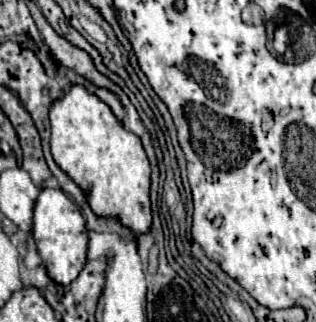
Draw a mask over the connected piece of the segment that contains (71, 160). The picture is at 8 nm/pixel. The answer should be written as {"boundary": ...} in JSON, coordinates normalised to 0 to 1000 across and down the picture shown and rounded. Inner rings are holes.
{"boundary":[[[228,267],[190,317],[165,323],[158,342],[165,385],[165,484],[171,503],[253,578],[272,602],[291,658],[316,677],[367,677],[386,702],[411,708],[424,733],[468,727],[481,714],[481,652],[475,652],[475,509],[449,441],[430,416],[392,404],[392,391],[367,373],[354,342],[316,317],[304,298],[278,292],[259,267]]]}

